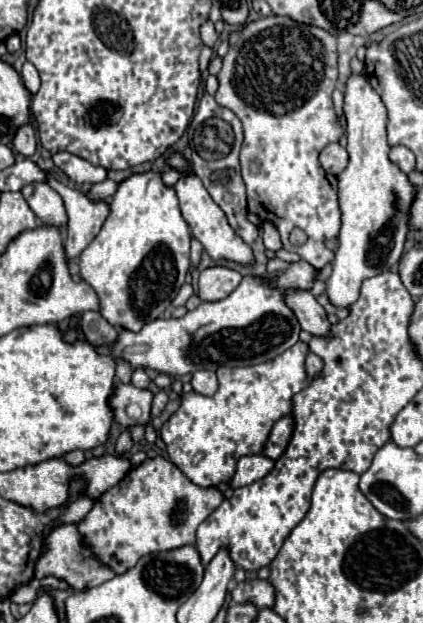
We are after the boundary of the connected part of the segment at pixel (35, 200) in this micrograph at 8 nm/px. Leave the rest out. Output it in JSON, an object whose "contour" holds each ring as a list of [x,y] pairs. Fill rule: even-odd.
{"contour":[[[32,183],[22,187],[22,195],[28,201],[30,209],[44,225],[52,225],[58,229],[66,229],[68,213],[60,195],[48,183]]]}

